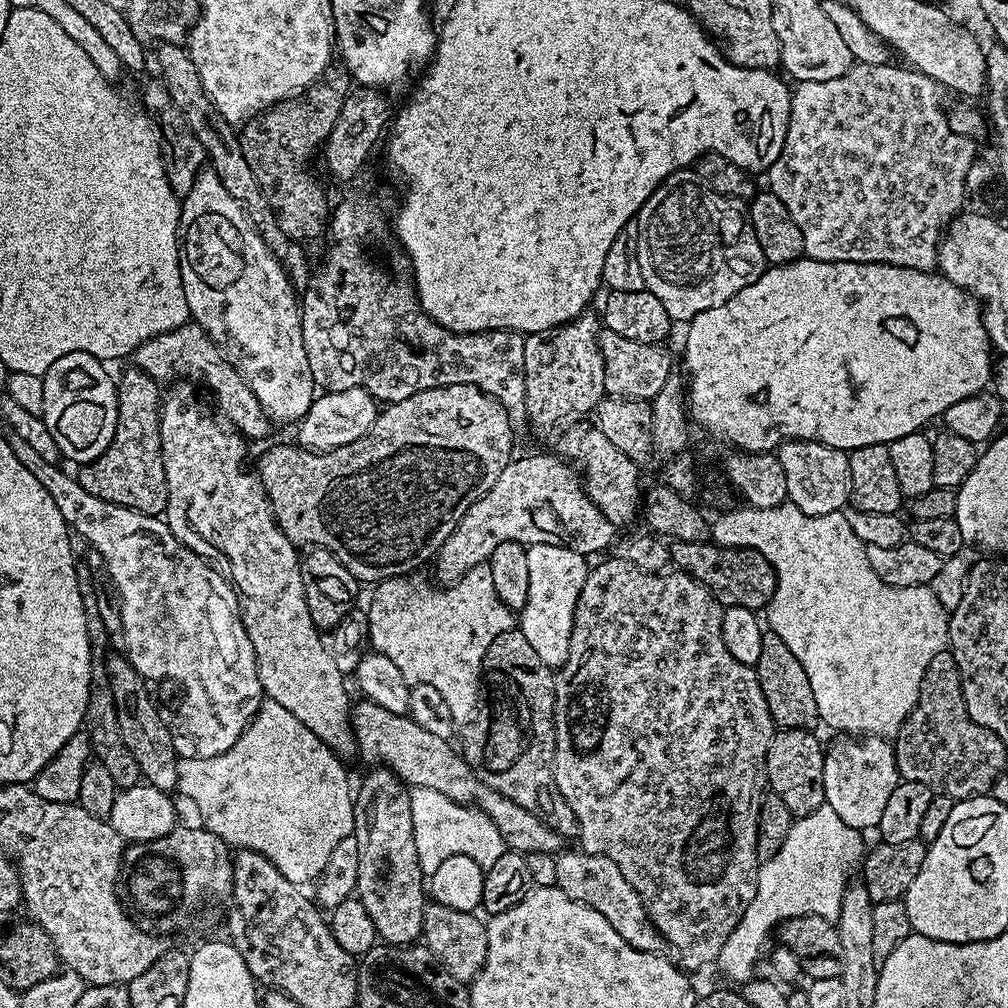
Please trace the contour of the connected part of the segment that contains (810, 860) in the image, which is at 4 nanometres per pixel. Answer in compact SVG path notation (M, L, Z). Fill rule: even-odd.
M826 803L810 814L793 819L790 834L786 834L778 854L761 863L756 874L754 902L746 906L746 914L742 914L738 926L726 938L718 967L726 975L747 982L753 979L752 967L760 956L760 947L781 922L795 916L821 916L833 922L839 919L844 891L850 883L848 867L856 859L857 863L865 851L860 836L857 829L846 826Z

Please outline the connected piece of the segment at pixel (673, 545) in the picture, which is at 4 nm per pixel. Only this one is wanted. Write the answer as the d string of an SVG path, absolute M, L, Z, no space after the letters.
M673 539L667 545L671 563L706 586L706 590L713 592L716 601L724 608L745 608L755 613L767 609L776 589L776 575L770 562L749 548L721 548L715 542L704 543L703 539L694 542Z

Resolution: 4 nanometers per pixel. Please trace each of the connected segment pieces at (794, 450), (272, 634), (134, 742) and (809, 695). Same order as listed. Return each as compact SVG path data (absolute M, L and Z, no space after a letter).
M785 439L778 449L782 462L782 474L786 474L788 500L802 514L817 516L839 512L849 503L850 462L848 452L842 448L831 448L816 440Z
M180 382L172 387L172 392L165 395L161 405L159 428L162 462L168 483L168 501L163 513L168 528L174 538L207 560L217 572L227 577L245 601L249 600L242 619L246 634L254 646L264 696L286 706L286 710L290 710L290 714L294 714L294 718L298 718L306 730L313 732L333 752L348 758L351 752L357 751L357 747L356 733L352 731L348 688L344 685L346 676L336 665L336 657L329 645L328 648L324 645L320 637L323 636L321 629L317 628L314 618L310 618L310 606L306 606L306 594L302 590L301 557L297 545L292 544L276 525L260 477L246 464L248 444L244 436L215 413L212 415L201 410L191 383Z
M109 653L104 659L104 668L112 679L113 696L116 699L118 730L121 731L122 742L134 754L134 759L140 767L141 777L147 783L153 784L158 790L172 794L177 791L176 779L178 757L174 750L171 727L160 715L161 709L155 699L144 687L143 676L137 676L123 653Z
M770 630L765 631L762 638L762 654L758 654L758 662L754 665L756 677L762 686L762 694L766 698L766 706L770 706L770 718L777 729L807 728L815 729L821 723L818 714L818 702L814 702L814 690L810 690L810 678L806 678L806 670L802 670L802 662L794 658L790 646L778 638Z

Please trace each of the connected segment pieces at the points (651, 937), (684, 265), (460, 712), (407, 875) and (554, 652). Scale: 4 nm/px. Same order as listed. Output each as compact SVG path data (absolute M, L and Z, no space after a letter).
M564 850L556 856L558 866L556 887L563 890L571 900L577 900L598 910L598 914L602 914L602 918L606 918L606 922L610 922L610 926L614 926L614 930L622 934L624 941L638 951L663 953L666 948L664 936L654 926L644 908L642 898L636 893L634 886L626 882L622 870L618 870L618 866L610 862L610 858L595 856L583 850L575 851Z
M681 170L668 175L640 207L634 227L638 230L636 261L642 270L644 287L654 294L654 298L658 298L658 302L662 302L662 306L666 306L666 314L674 322L690 322L702 314L702 310L722 306L734 298L738 290L758 282L766 270L762 246L758 246L758 238L741 201L730 200L718 194L701 182L692 170Z
M488 564L472 567L462 579L441 587L442 590L430 588L414 574L381 580L373 588L375 590L366 619L366 634L369 645L372 644L371 649L390 658L409 687L434 686L442 694L446 706L450 707L451 716L458 722L470 718L479 700L486 650L495 638L516 626L515 613L502 603L494 590Z
M376 766L354 792L354 835L358 840L358 876L355 895L366 906L370 922L374 922L377 937L385 944L407 946L417 943L424 931L424 905L426 903L426 877L418 862L418 846L414 846L414 814L410 810L412 794L409 785L392 770Z
M549 544L527 545L530 558L530 594L526 594L526 606L518 613L518 627L522 634L526 634L530 646L538 653L538 658L546 662L546 666L553 670L559 670L566 662L570 650L570 638L574 626L574 610L580 597L582 586L586 582L590 571L585 553L575 552L562 546L550 546Z

